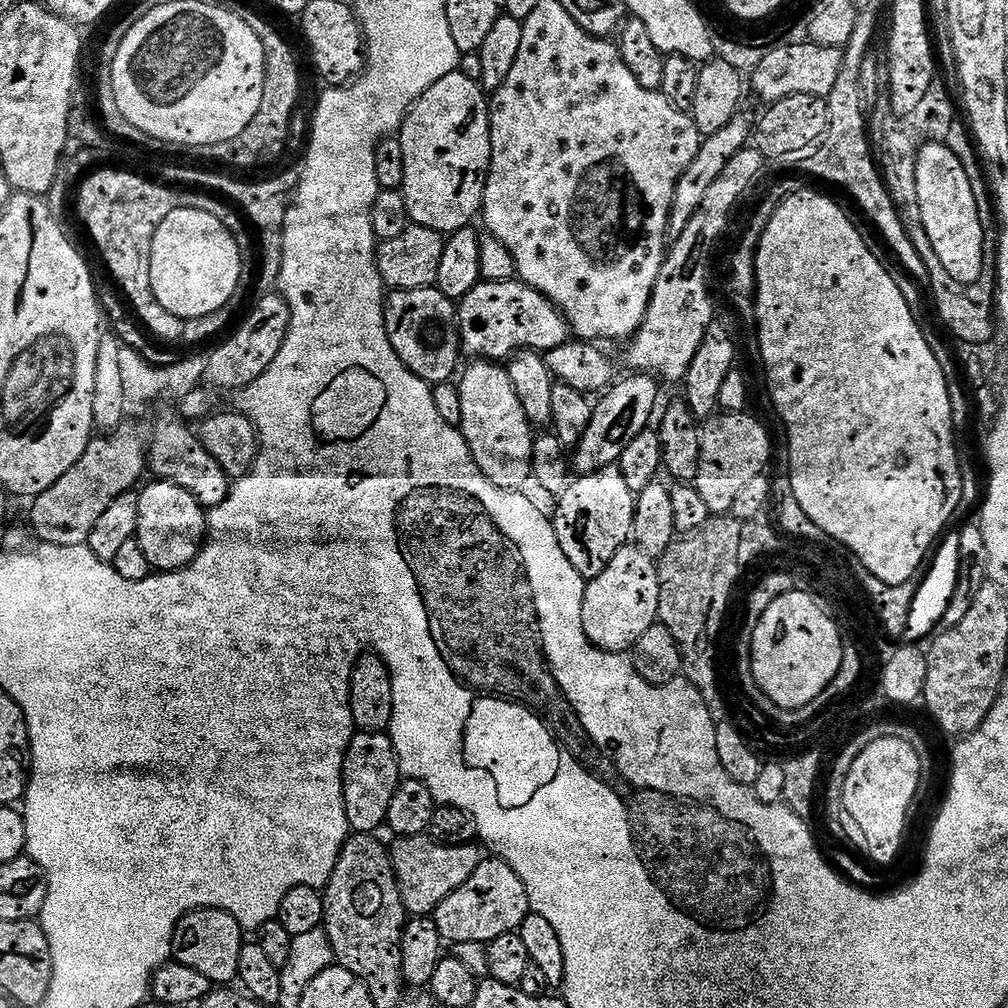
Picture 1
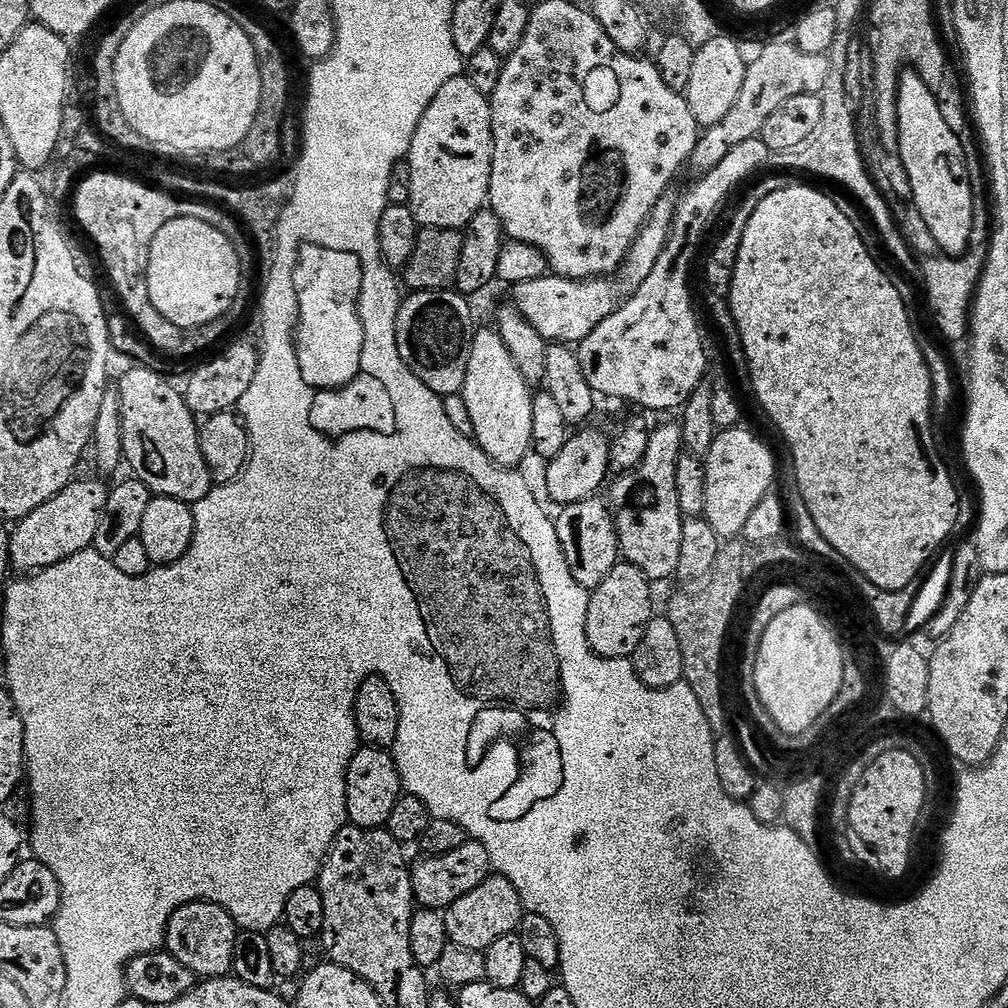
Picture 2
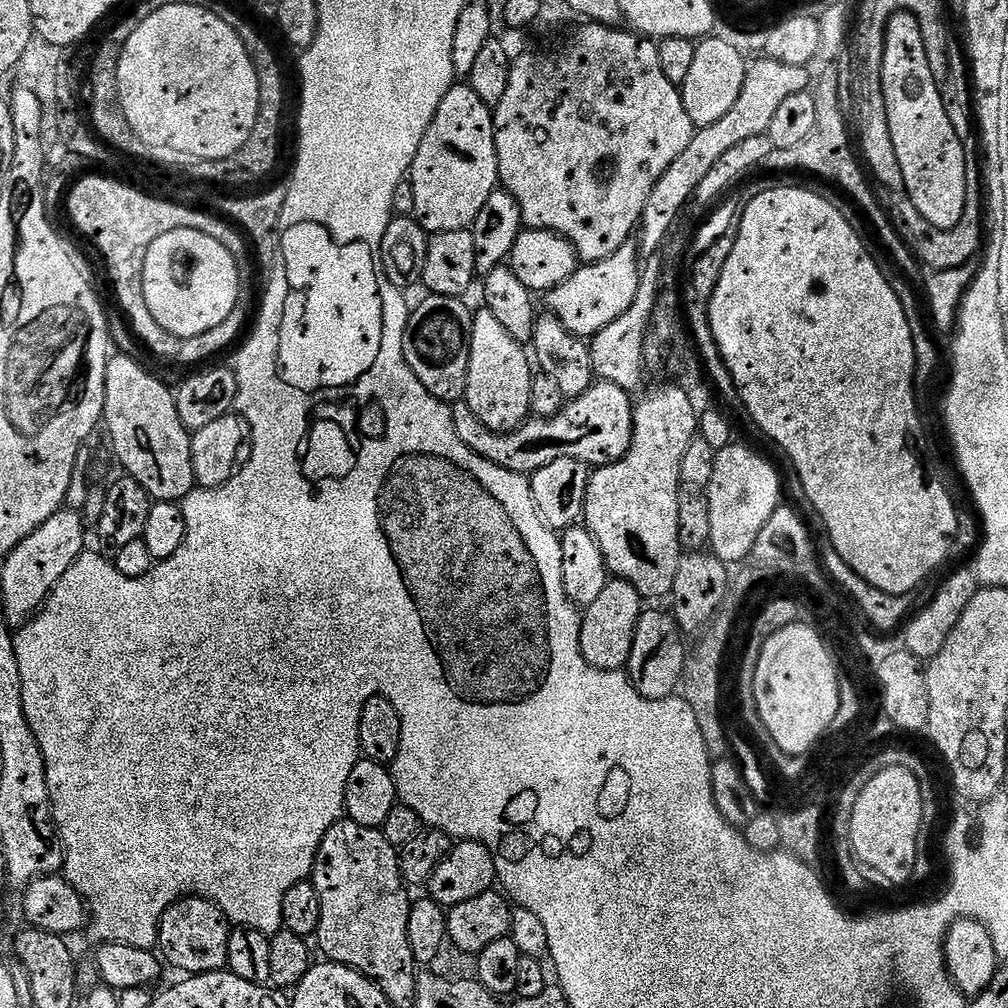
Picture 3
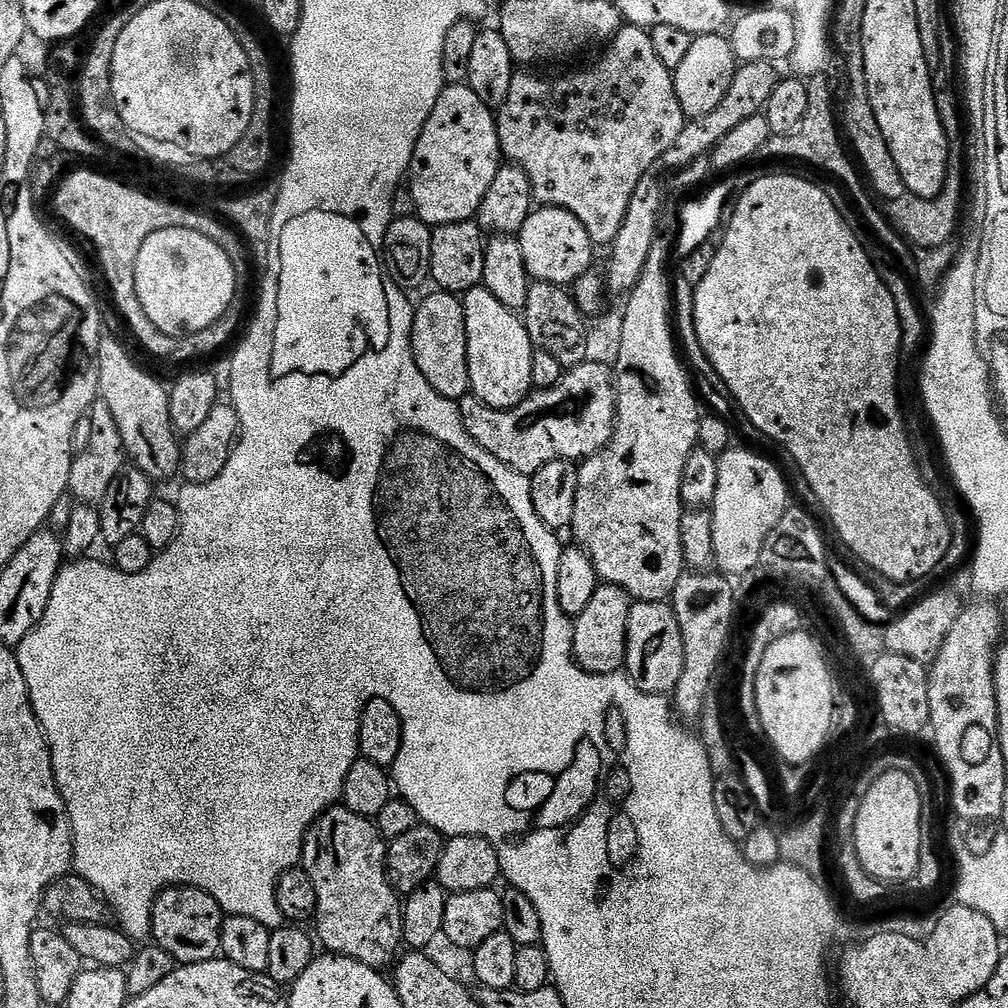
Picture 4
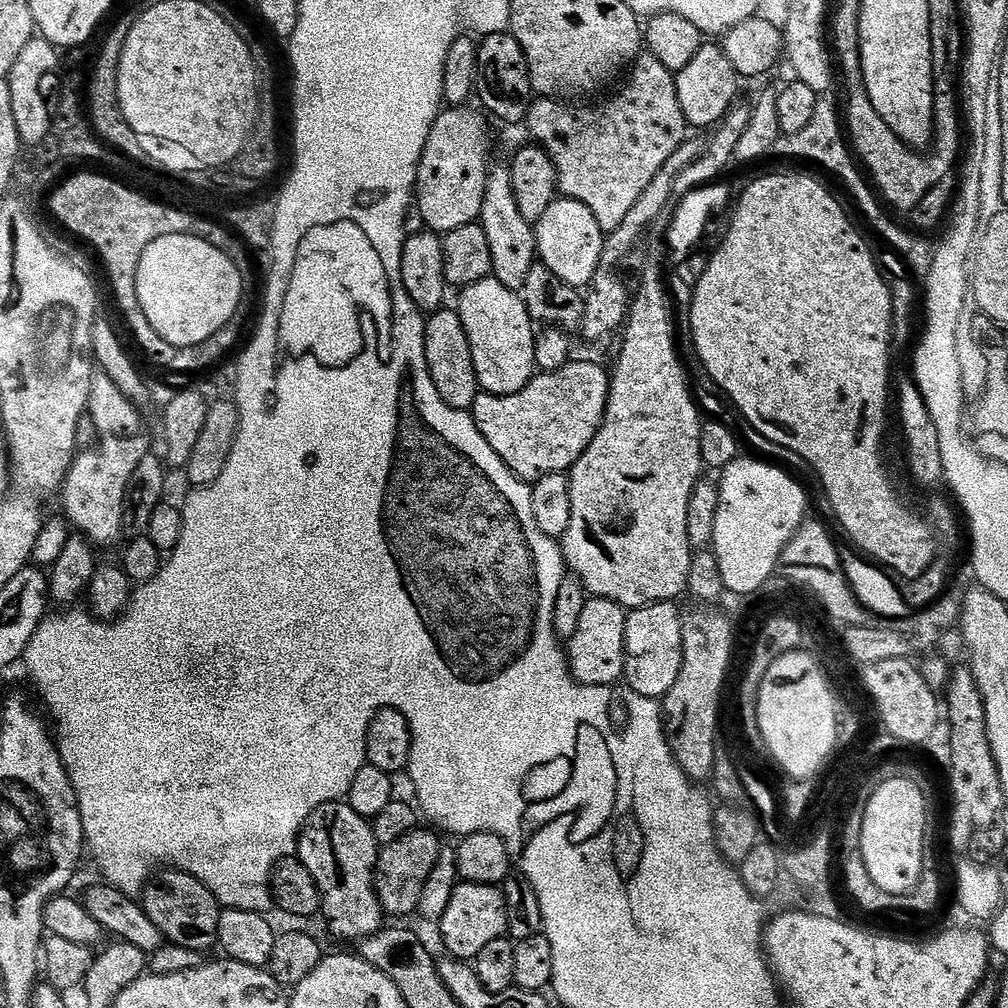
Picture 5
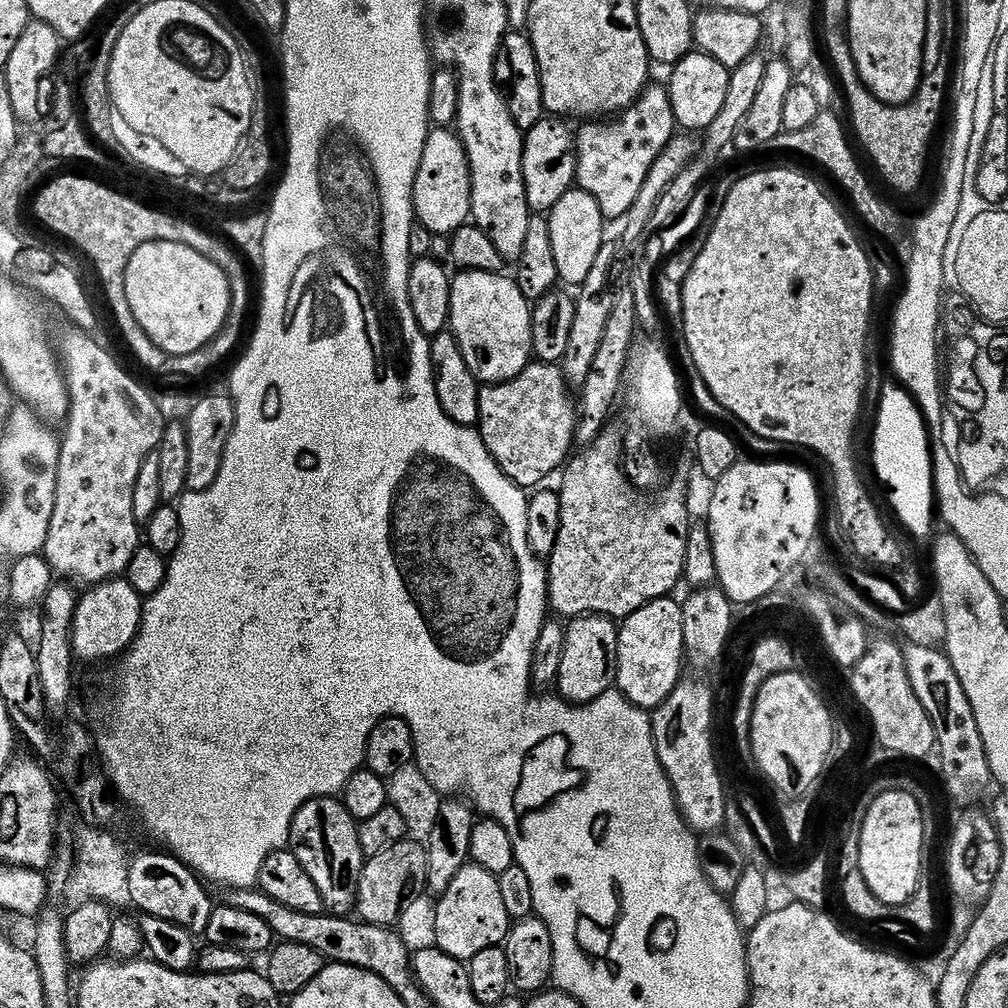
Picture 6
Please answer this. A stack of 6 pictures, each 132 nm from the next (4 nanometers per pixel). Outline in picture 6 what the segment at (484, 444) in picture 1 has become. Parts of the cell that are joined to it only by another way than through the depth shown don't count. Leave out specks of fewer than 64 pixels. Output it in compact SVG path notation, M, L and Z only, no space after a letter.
M465 272L451 277L452 293L450 294L450 331L466 358L470 374L481 385L505 384L507 380L518 378L526 366L533 363L532 354L532 309L533 305L522 294L511 275L498 272Z

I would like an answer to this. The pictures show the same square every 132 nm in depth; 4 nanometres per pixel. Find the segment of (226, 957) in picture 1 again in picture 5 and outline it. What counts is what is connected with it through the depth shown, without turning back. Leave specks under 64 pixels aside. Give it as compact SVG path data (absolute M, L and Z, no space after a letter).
M175 870L157 871L144 886L142 907L150 922L158 926L169 945L203 954L208 952L207 948L217 947L222 905L215 894L190 873Z

